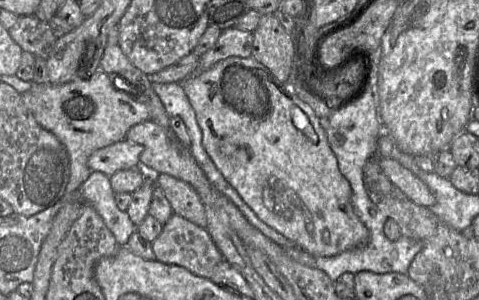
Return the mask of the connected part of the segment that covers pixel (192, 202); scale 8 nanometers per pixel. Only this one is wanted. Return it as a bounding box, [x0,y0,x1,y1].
[155,174,206,228]

